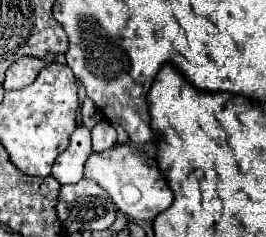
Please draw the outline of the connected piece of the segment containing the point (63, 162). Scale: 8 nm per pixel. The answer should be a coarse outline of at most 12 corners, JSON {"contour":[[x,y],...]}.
{"contour":[[78,126],[54,162],[52,178],[76,184],[92,154],[90,130]]}

